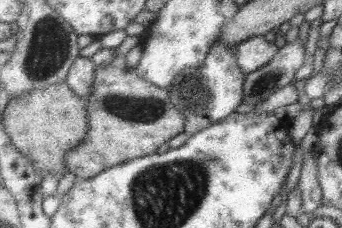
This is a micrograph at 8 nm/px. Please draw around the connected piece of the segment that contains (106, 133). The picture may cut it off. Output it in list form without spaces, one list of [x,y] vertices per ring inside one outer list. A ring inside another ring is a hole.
[[[127,35],[114,48],[111,62],[94,67],[85,105],[89,128],[85,138],[64,158],[65,169],[78,180],[92,178],[111,166],[133,158],[149,156],[184,130],[185,119],[171,105],[166,88],[143,80],[133,67],[125,63],[127,51],[140,42],[139,36]]]

